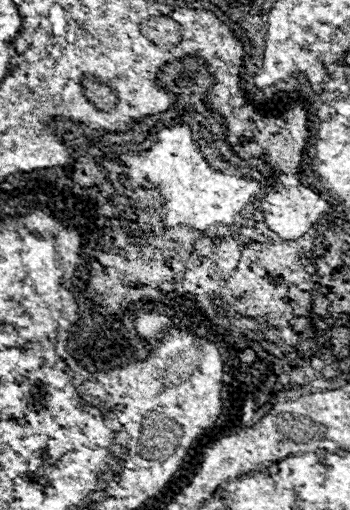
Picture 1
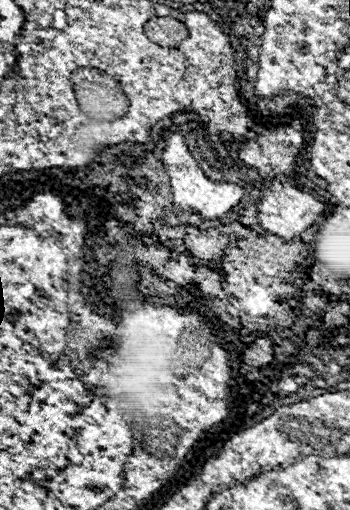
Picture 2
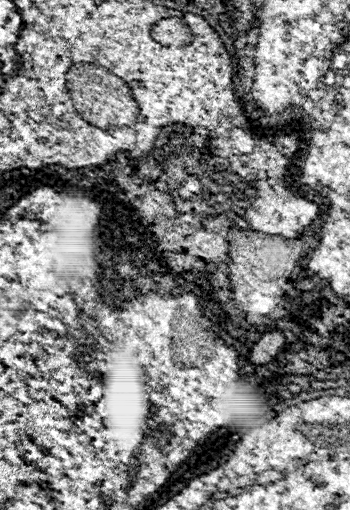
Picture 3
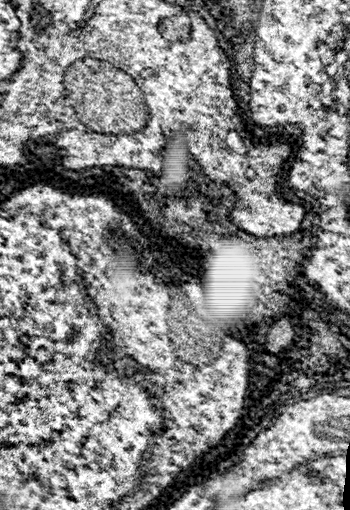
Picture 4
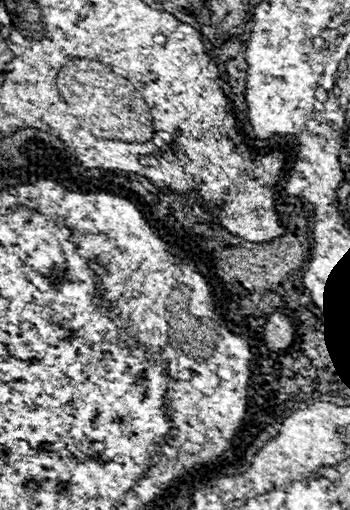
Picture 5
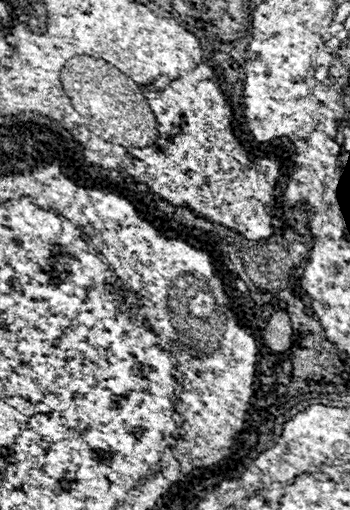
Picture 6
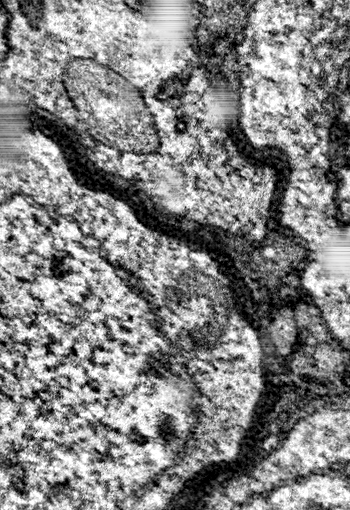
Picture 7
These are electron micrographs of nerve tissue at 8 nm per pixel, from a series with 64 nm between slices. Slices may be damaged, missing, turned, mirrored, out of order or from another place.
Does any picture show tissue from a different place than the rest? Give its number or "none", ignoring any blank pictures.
none

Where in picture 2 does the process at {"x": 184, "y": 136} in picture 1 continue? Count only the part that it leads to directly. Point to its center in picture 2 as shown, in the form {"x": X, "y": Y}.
{"x": 192, "y": 190}

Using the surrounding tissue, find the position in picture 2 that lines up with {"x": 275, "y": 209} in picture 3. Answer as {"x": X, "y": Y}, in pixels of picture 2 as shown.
{"x": 275, "y": 209}

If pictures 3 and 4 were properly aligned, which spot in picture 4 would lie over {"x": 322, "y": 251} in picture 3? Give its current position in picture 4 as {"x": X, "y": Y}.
{"x": 320, "y": 250}

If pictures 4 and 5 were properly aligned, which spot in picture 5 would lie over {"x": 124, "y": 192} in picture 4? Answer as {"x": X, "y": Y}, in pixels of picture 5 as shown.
{"x": 131, "y": 192}

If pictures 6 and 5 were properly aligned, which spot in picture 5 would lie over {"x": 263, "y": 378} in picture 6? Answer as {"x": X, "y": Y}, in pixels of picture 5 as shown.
{"x": 265, "y": 378}

